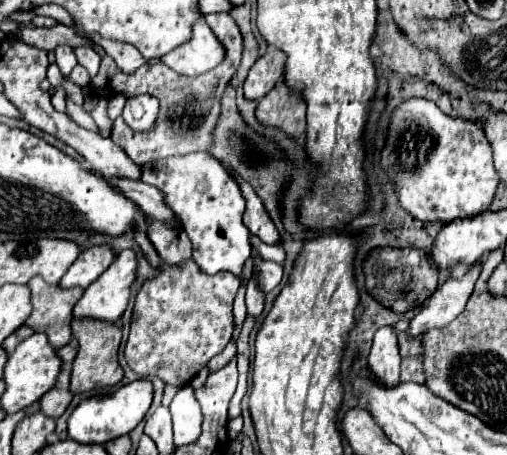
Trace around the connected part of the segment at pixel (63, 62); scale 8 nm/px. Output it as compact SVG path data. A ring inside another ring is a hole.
M59 45L54 52L56 64L61 73L68 77L74 68L74 65L77 65L78 63L74 50L67 45Z

